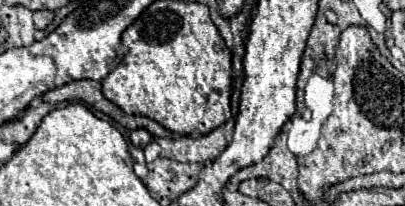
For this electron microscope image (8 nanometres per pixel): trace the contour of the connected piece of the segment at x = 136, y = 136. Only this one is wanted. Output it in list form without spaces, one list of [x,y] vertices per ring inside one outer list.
[[[136,129],[136,131],[130,133],[130,141],[134,143],[134,147],[144,149],[144,147],[148,147],[154,141],[154,137],[146,129]]]

